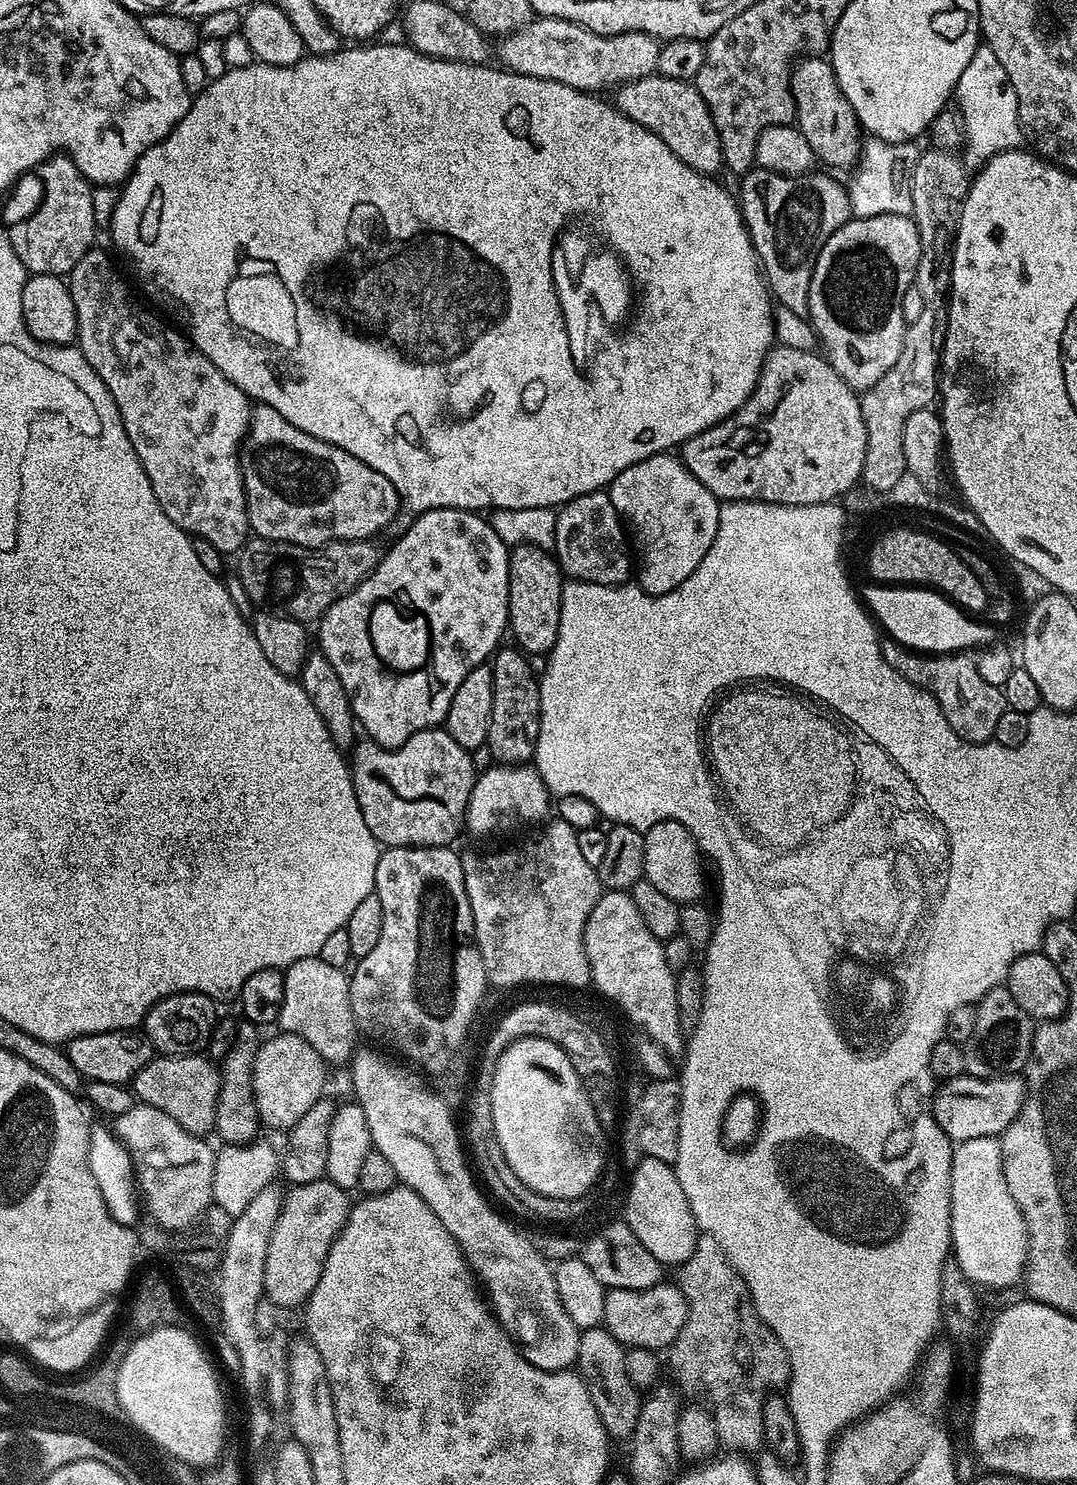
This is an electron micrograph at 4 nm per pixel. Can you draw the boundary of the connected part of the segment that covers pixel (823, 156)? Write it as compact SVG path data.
M809 54L796 61L792 69L792 97L796 103L795 127L810 142L817 161L832 168L848 168L860 159L862 129L860 119L854 114L854 106L842 94L832 65L823 55Z

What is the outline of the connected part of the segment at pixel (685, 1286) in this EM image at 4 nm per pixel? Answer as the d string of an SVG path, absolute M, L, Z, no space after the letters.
M697 1235L694 1254L679 1265L678 1272L678 1287L688 1300L688 1317L670 1349L672 1372L677 1380L675 1383L684 1392L697 1392L705 1396L700 1398L710 1405L720 1444L728 1447L725 1449L729 1453L752 1454L748 1452L756 1452L764 1444L762 1406L769 1396L787 1385L792 1373L786 1350L780 1339L760 1320L746 1282L736 1273L726 1254L722 1254L722 1246L718 1246L714 1238Z

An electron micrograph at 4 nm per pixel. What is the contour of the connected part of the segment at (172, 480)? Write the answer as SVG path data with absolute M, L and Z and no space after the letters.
M93 250L82 254L82 258L78 258L78 266L74 266L68 273L66 283L74 298L74 310L78 314L76 340L80 352L86 358L86 362L90 362L90 366L94 366L98 378L102 378L102 382L106 382L106 390L110 390L110 394L118 406L118 414L122 418L126 434L130 438L138 458L144 463L144 469L150 478L150 486L154 490L162 510L166 510L166 518L170 518L170 522L177 524L189 536L210 542L210 546L214 546L219 552L239 553L250 539L248 507L244 497L244 479L240 473L240 450L245 436L248 435L248 423L253 410L248 395L242 390L238 390L238 386L234 386L234 382L230 382L230 378L226 378L226 374L222 374L222 370L218 370L218 366L214 366L214 362L210 362L210 358L206 358L206 354L199 352L183 331L175 332L170 325L163 324L154 313L147 312L140 304L135 304L128 297L128 288L124 285L123 278L116 273L116 268L106 253Z

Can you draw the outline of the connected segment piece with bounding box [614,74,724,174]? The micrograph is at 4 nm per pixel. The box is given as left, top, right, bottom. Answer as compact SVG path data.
M653 74L620 85L614 96L617 110L638 122L638 126L646 126L646 130L658 134L658 138L662 138L662 142L666 142L672 153L686 162L686 166L705 174L716 174L724 168L724 147L720 145L714 118L695 83Z

